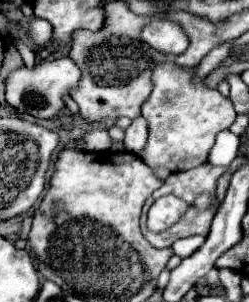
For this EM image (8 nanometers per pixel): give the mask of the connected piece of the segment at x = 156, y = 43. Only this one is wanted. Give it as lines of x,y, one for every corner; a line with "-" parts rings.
169,18
151,20
149,24
145,24
141,30
141,38
149,46
153,46
155,50
165,52
165,54
179,54
179,52
185,52
189,46
189,38
183,32
181,24
177,24

